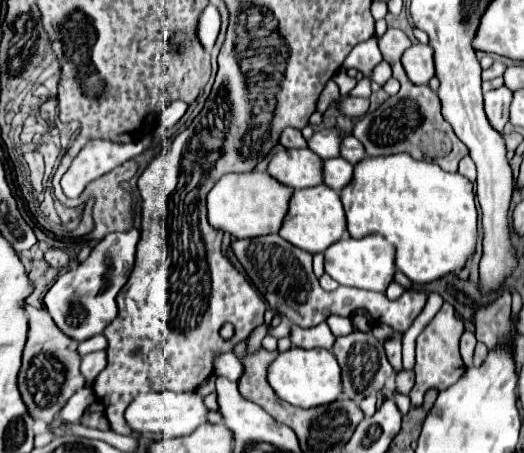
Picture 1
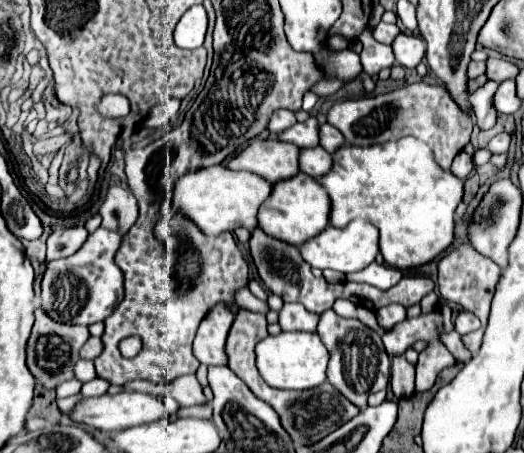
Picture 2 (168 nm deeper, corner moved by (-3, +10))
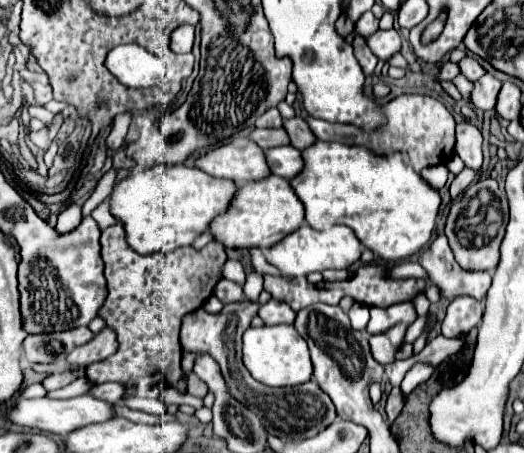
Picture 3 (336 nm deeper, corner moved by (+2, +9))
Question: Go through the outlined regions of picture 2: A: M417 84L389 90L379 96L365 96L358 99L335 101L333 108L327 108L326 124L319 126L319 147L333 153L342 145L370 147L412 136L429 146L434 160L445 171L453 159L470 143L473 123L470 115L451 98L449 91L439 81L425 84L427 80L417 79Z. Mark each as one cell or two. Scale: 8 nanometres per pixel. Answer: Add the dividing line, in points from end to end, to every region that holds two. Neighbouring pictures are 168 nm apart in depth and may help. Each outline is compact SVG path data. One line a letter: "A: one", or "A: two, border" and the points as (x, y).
A: two, border (327, 123), (330, 123), (342, 135), (344, 144)

